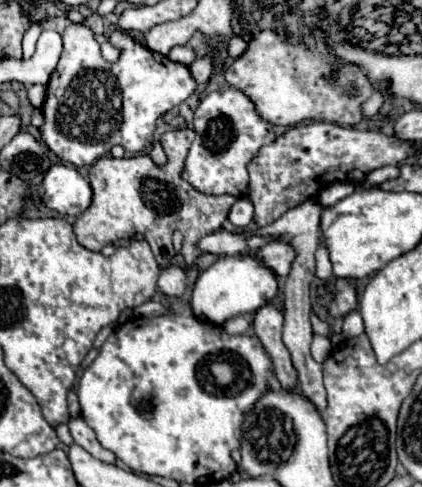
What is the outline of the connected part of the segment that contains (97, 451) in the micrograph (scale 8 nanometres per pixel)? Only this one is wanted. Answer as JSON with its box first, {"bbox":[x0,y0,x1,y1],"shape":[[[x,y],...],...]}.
{"bbox":[69,418,115,464],"shape":[[[71,418],[71,420],[69,420],[69,430],[71,430],[73,440],[75,440],[81,448],[85,448],[93,458],[97,458],[97,460],[101,460],[101,462],[105,462],[105,464],[115,464],[113,452],[105,450],[105,448],[97,442],[95,432],[85,424],[85,420],[81,420],[81,418]]]}

